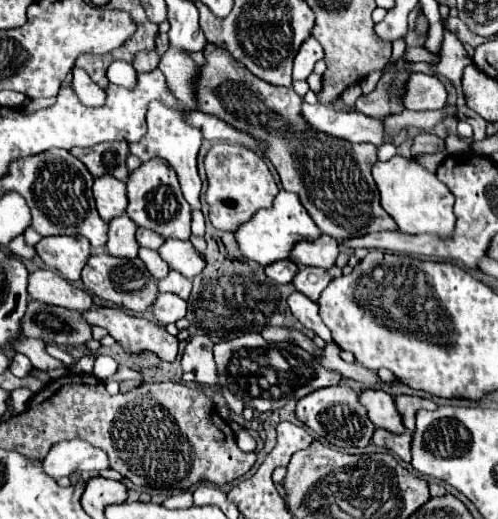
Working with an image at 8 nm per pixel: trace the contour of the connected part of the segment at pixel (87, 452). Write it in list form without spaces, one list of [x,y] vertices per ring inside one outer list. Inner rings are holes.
[[[63,440],[55,444],[45,456],[43,466],[45,472],[55,480],[81,470],[99,472],[103,468],[109,468],[107,454],[101,448],[95,448],[83,440]]]

